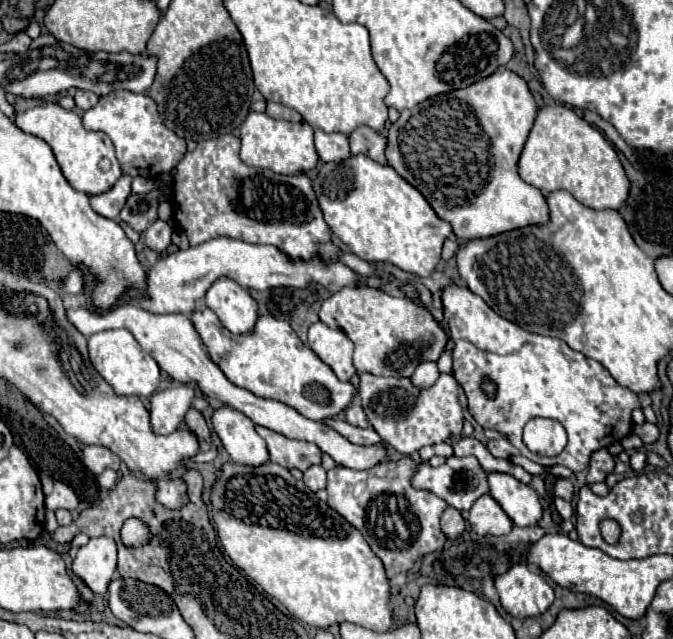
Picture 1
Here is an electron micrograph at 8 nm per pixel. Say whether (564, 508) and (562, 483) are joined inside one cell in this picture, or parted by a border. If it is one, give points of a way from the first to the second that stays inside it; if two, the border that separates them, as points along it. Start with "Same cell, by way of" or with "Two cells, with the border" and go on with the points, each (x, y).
Two cells, with the border (553, 496), (563, 498), (563, 500), (571, 502)

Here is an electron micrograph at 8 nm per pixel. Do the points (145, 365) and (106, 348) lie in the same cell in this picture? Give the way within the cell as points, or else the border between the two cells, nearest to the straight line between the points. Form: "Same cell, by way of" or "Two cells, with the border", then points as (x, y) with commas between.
Same cell, by way of (133, 368)

